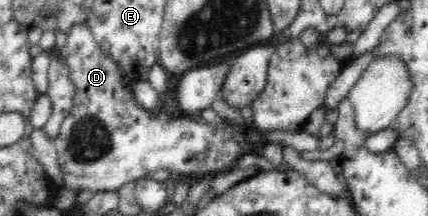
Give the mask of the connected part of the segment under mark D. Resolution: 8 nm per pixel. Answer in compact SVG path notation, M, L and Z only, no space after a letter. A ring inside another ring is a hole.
M85 22L73 25L66 39L63 63L69 69L69 79L75 84L71 111L63 119L59 135L53 143L57 148L57 164L63 172L64 186L80 192L90 189L92 192L118 191L129 181L146 178L149 173L165 169L173 176L195 179L203 173L221 173L231 169L241 161L241 147L239 142L246 134L243 128L234 126L227 119L216 119L212 123L201 120L198 116L183 117L183 119L169 119L159 121L157 115L143 109L131 94L131 85L123 82L123 72L119 65L99 49L93 38L90 27Z

